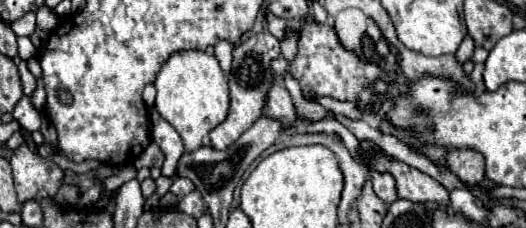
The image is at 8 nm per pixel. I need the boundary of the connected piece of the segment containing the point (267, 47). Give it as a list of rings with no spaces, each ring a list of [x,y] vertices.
[[[270,33],[252,35],[248,41],[234,47],[234,61],[232,61],[232,71],[230,71],[230,81],[228,81],[230,111],[228,111],[226,121],[222,121],[210,133],[210,143],[214,149],[230,147],[264,113],[264,99],[268,97],[268,87],[274,85],[270,63],[272,63],[272,59],[278,59],[278,57],[280,57],[280,43]]]

